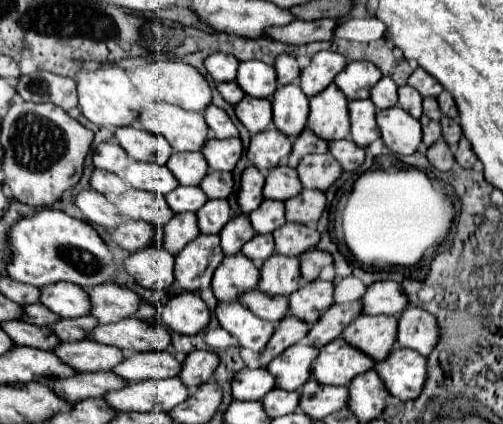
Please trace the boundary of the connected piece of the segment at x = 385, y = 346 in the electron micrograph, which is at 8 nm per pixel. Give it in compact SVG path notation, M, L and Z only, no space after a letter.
M358 316L344 332L342 338L354 348L360 348L376 362L382 362L390 356L398 334L398 318L396 316Z

